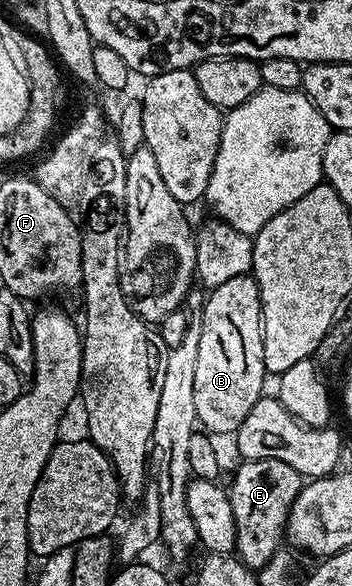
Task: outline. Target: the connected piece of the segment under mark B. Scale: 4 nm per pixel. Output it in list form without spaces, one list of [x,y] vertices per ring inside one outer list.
[[[254,275],[232,277],[225,285],[210,288],[201,314],[201,345],[197,345],[197,374],[193,380],[195,417],[212,436],[230,436],[249,417],[249,409],[257,405],[264,394],[263,378],[269,375],[263,356],[261,297]]]

